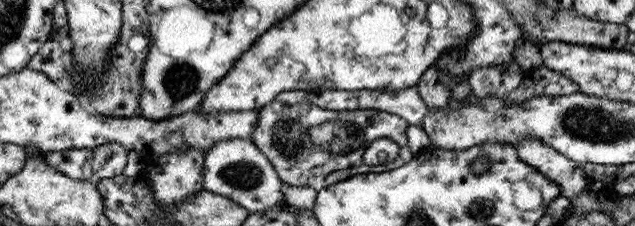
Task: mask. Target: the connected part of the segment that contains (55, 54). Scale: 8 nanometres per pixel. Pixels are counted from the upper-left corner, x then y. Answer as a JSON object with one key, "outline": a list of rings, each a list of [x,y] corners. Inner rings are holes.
{"outline":[[[49,38],[44,41],[40,48],[36,49],[36,54],[28,60],[27,67],[31,68],[31,70],[42,72],[60,90],[70,92],[72,84],[70,84],[69,77],[64,71],[69,62],[69,54],[62,52],[58,41]]]}

